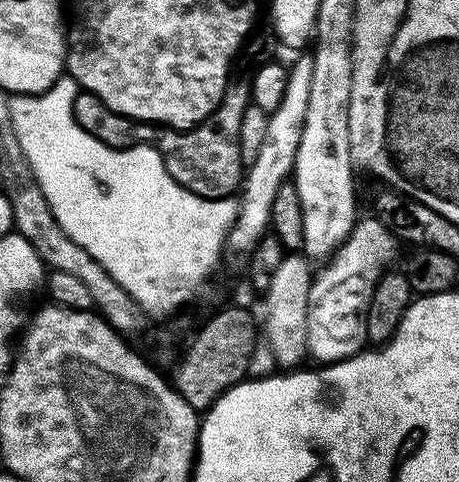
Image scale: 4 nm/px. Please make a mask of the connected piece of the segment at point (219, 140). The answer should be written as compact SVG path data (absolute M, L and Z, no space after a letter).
M232 73L227 80L227 87L223 93L219 106L203 122L198 122L190 130L173 130L170 128L150 127L144 141L154 146L164 160L164 166L173 176L173 180L179 186L183 186L189 192L200 194L202 198L226 199L231 194L230 190L240 185L245 174L245 159L241 148L241 116L247 111L251 102L251 84L245 73Z

